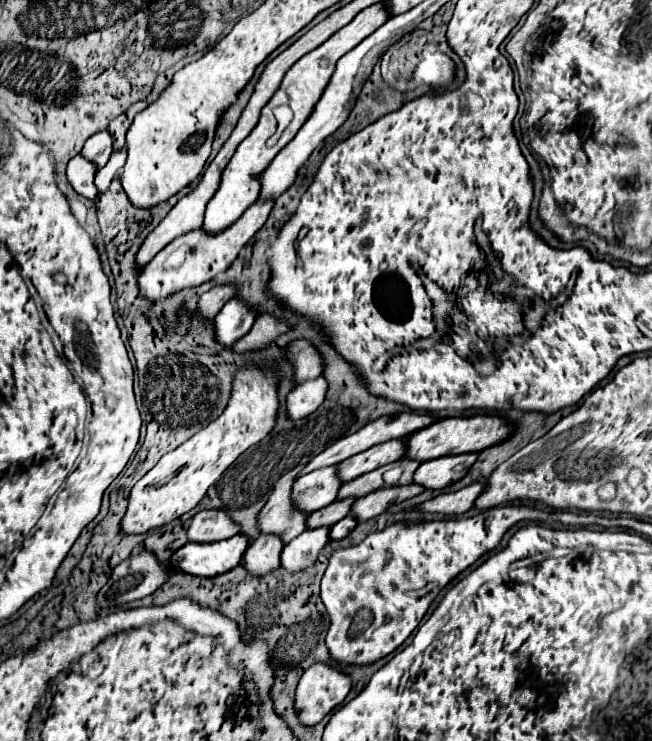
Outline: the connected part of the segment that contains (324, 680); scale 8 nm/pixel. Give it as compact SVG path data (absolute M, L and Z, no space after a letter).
M327 663L311 665L297 687L295 711L303 725L319 723L351 691L351 679Z

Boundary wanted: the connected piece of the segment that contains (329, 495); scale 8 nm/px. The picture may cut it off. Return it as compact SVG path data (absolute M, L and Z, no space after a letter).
M337 465L323 467L317 471L311 471L307 475L301 475L293 487L295 505L303 507L303 511L307 511L307 513L327 507L329 503L333 503L337 499L341 485L343 485L343 481L337 475Z

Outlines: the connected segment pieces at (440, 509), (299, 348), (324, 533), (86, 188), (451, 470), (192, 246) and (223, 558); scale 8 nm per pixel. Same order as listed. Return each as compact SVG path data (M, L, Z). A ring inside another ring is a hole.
M471 483L459 491L453 493L441 493L425 503L419 505L421 511L427 513L443 513L443 515L461 515L465 511L469 511L475 505L475 499L483 493L485 483Z
M301 339L301 341L291 343L289 357L293 359L295 369L297 369L297 383L307 381L307 379L315 379L325 369L325 359L323 359L321 351L309 339Z
M315 527L303 531L299 537L289 541L281 553L281 565L287 571L301 571L315 563L319 551L329 541L329 527Z
M83 155L73 157L67 165L67 179L69 179L71 187L87 199L95 199L99 195L99 191L93 183L95 173L97 173L97 165L87 161Z
M463 453L451 457L437 457L431 461L423 461L419 471L415 471L415 483L425 489L445 489L451 483L457 483L467 475L471 465L477 461L477 453Z
M255 201L231 227L211 235L205 233L203 229L189 231L177 239L173 239L167 247L163 247L139 273L139 289L141 293L155 301L163 299L175 291L181 291L183 287L197 287L205 283L207 279L213 279L215 275L223 273L239 255L243 245L263 227L269 211L273 207L273 201Z
M245 533L233 535L219 543L187 543L173 553L171 565L177 571L191 571L191 575L219 575L241 563L249 539Z

